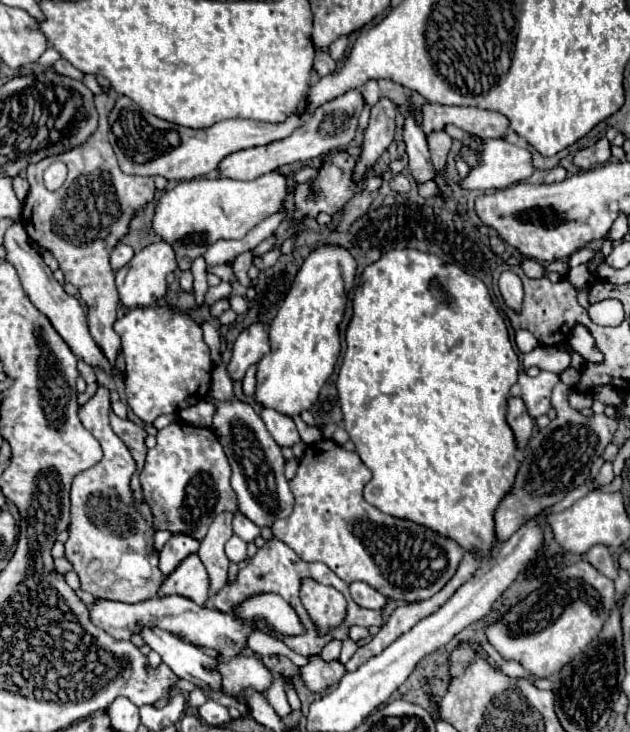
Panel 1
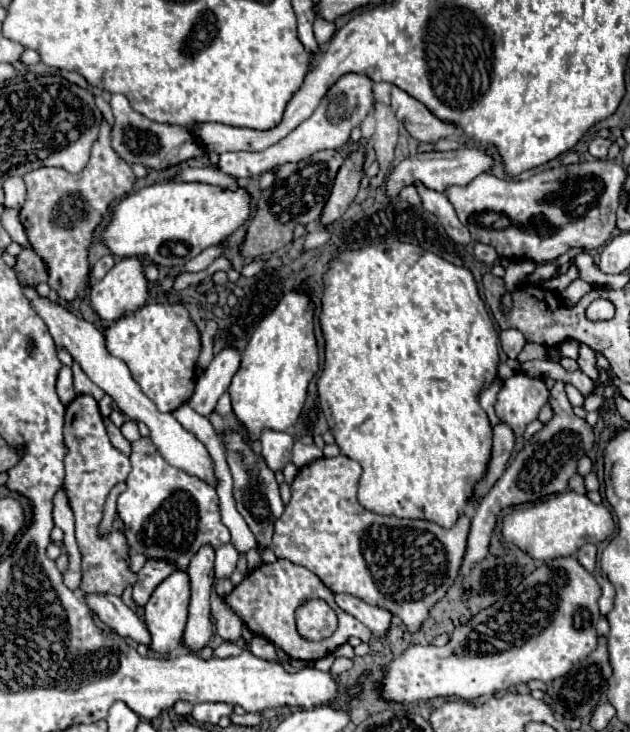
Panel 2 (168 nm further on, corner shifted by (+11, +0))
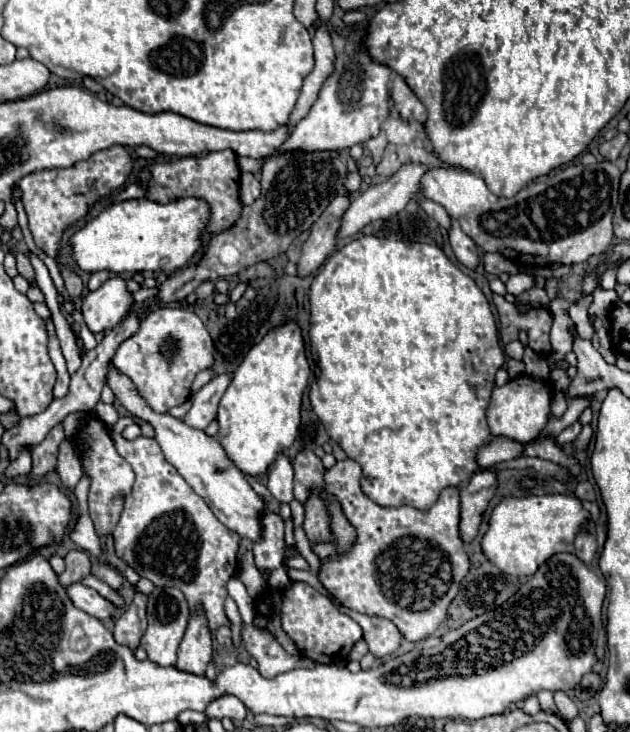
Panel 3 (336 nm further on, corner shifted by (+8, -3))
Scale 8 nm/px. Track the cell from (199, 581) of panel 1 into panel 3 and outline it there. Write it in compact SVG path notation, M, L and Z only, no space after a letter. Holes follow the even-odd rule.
M155 587L153 593L149 595L149 603L147 603L147 621L149 627L141 637L141 647L147 651L147 659L151 659L157 665L169 667L175 665L177 661L177 647L183 639L183 633L187 629L187 621L189 621L189 605L187 599L183 597L181 589L175 587Z

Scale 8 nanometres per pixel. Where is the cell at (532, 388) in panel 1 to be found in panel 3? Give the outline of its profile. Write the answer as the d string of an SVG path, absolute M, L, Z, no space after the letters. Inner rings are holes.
M529 375L507 381L503 387L495 387L491 403L487 407L487 421L493 435L505 435L519 443L533 441L547 423L551 403L551 387L543 381L535 381Z

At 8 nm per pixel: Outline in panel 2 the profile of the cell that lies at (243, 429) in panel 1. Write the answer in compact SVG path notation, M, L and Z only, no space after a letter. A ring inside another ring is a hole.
M236 432L236 434L224 434L224 448L226 448L226 462L230 466L232 478L234 478L234 498L238 512L244 516L248 528L254 532L258 546L268 548L272 544L274 534L274 522L282 516L284 504L280 500L280 490L276 484L276 478L272 470L268 470L262 456L256 456L252 446Z

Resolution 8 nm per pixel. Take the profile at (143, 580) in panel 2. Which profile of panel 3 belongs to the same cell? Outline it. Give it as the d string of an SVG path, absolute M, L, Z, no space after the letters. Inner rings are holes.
M135 593L133 603L123 613L119 613L119 617L113 623L113 637L117 643L127 645L129 649L137 649L139 639L147 629L145 607L147 607L147 595Z

